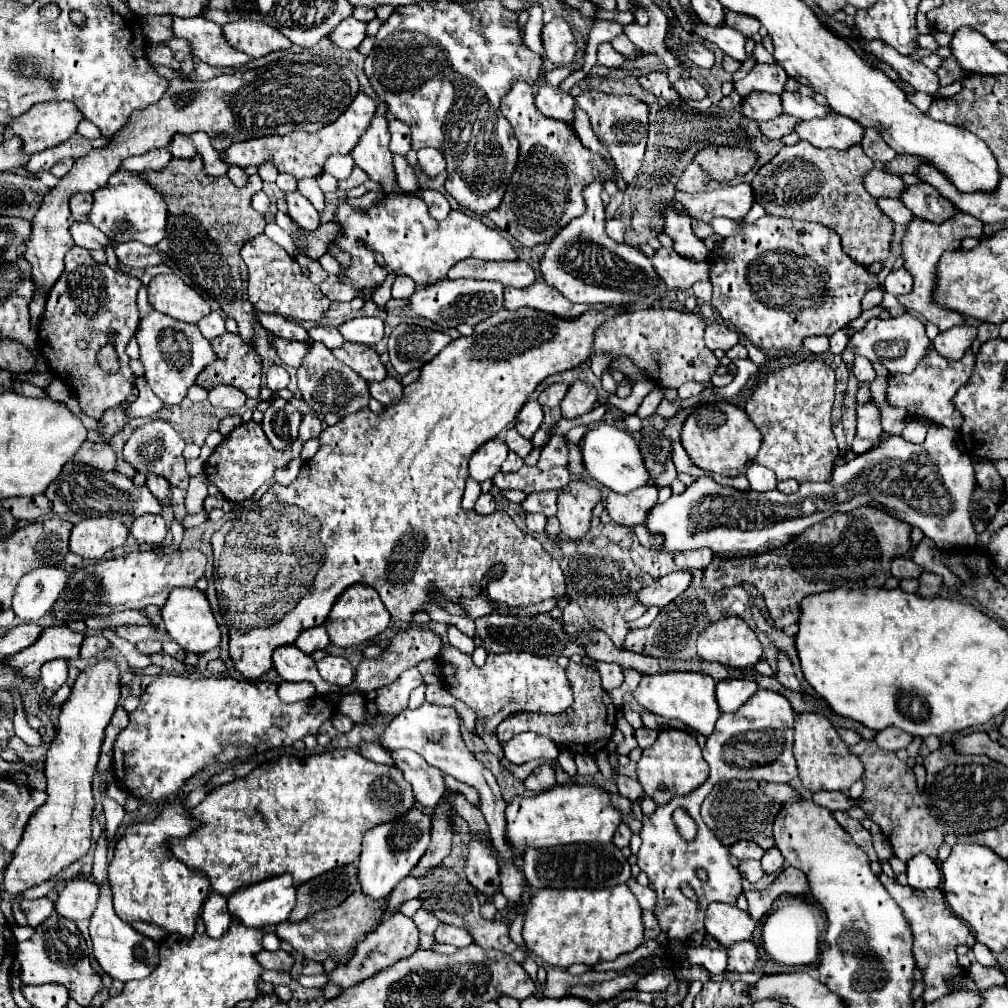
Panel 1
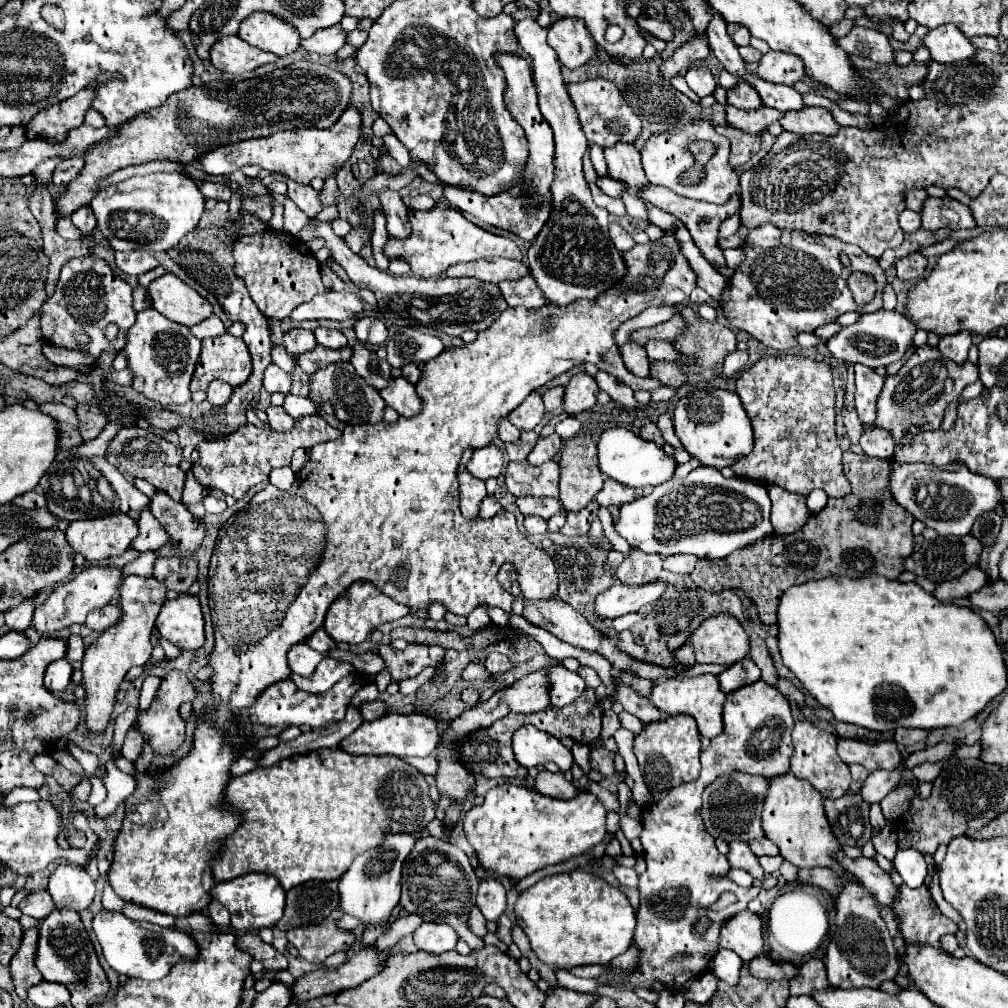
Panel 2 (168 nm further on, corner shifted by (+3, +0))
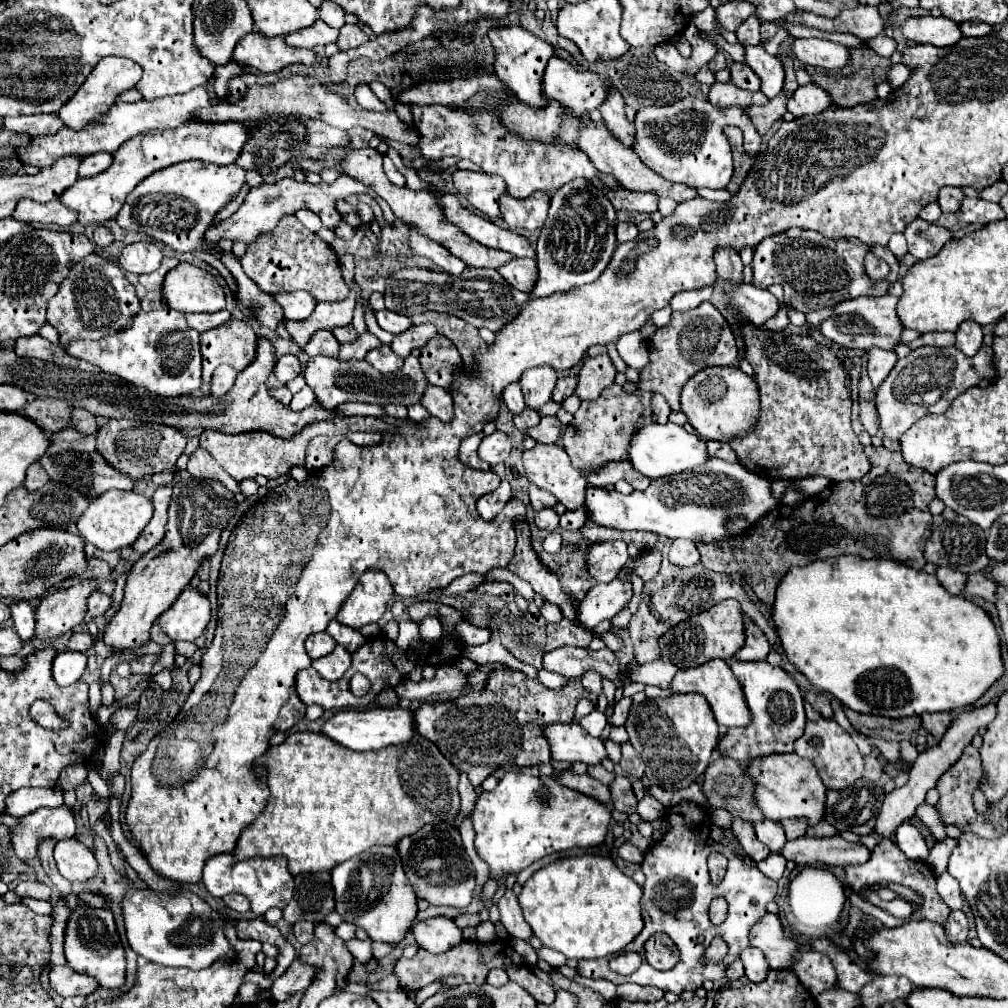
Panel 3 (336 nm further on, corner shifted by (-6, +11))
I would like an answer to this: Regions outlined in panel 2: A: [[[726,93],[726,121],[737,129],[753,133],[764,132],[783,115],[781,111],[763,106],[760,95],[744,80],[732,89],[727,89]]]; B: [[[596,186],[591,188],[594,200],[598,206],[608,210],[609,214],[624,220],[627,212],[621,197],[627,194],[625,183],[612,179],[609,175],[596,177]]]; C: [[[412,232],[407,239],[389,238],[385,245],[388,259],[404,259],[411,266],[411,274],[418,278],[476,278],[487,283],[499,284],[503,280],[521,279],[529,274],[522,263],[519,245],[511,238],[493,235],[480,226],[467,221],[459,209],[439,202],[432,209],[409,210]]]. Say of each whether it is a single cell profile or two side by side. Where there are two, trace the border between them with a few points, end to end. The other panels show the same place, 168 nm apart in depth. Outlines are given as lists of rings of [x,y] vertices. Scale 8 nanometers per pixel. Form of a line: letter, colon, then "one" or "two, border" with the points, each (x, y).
A: two, border (727, 104), (745, 109), (755, 109), (760, 105), (762, 106)
B: two, border (596, 187), (609, 196), (620, 198)
C: two, border (521, 261), (496, 256), (456, 262), (444, 272), (445, 275)

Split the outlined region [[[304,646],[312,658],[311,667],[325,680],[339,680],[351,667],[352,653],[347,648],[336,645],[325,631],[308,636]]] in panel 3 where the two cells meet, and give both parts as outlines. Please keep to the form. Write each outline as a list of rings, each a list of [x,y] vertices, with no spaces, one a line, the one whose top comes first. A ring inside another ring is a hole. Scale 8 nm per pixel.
[[[325,631],[311,634],[307,637],[307,641],[304,643],[306,652],[312,660],[328,656],[330,652],[333,652],[335,645],[336,643],[333,638],[331,638]]]
[[[335,645],[333,652],[323,658],[311,661],[311,667],[325,680],[334,681],[343,677],[352,664],[352,653],[347,648]]]

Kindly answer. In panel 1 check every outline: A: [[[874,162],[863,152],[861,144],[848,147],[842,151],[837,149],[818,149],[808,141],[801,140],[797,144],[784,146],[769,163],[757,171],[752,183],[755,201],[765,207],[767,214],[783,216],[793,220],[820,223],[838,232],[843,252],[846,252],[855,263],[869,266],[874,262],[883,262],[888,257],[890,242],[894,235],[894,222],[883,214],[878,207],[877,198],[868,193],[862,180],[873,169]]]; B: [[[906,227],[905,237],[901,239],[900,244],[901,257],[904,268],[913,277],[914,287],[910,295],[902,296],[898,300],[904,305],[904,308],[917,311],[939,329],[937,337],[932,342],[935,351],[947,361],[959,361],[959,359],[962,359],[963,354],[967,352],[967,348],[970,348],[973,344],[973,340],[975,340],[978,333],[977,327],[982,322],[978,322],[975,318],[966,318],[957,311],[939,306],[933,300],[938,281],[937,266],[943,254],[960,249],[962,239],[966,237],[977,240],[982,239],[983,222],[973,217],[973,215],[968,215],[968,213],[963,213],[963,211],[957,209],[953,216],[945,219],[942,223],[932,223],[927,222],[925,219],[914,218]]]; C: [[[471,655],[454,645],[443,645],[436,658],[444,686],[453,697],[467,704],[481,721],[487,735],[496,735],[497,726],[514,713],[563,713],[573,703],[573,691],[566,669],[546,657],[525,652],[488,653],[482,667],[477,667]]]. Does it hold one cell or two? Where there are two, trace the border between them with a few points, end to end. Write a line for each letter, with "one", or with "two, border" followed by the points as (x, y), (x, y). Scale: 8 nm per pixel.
A: one
B: two, border (976, 328), (961, 324), (951, 326), (939, 332)
C: one

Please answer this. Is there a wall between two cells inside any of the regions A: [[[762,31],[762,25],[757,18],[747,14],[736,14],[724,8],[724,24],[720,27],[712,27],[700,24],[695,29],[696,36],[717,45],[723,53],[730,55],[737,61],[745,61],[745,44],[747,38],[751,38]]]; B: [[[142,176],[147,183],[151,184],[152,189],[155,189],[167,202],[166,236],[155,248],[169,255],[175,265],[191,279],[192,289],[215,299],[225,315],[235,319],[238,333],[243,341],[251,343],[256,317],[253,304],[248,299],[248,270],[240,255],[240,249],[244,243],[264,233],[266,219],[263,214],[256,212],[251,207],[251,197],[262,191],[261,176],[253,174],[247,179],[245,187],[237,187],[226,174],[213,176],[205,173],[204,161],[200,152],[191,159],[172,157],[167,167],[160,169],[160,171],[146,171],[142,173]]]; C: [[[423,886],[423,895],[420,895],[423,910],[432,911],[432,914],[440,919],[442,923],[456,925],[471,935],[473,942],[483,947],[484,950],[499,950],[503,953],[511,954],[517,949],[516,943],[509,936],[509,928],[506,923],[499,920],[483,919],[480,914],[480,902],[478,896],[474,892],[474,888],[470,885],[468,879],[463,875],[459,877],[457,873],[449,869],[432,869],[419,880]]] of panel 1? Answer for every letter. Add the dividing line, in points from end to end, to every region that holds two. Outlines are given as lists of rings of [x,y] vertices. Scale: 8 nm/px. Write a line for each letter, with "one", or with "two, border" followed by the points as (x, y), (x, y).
A: two, border (723, 25), (726, 24), (748, 36)
B: one
C: one

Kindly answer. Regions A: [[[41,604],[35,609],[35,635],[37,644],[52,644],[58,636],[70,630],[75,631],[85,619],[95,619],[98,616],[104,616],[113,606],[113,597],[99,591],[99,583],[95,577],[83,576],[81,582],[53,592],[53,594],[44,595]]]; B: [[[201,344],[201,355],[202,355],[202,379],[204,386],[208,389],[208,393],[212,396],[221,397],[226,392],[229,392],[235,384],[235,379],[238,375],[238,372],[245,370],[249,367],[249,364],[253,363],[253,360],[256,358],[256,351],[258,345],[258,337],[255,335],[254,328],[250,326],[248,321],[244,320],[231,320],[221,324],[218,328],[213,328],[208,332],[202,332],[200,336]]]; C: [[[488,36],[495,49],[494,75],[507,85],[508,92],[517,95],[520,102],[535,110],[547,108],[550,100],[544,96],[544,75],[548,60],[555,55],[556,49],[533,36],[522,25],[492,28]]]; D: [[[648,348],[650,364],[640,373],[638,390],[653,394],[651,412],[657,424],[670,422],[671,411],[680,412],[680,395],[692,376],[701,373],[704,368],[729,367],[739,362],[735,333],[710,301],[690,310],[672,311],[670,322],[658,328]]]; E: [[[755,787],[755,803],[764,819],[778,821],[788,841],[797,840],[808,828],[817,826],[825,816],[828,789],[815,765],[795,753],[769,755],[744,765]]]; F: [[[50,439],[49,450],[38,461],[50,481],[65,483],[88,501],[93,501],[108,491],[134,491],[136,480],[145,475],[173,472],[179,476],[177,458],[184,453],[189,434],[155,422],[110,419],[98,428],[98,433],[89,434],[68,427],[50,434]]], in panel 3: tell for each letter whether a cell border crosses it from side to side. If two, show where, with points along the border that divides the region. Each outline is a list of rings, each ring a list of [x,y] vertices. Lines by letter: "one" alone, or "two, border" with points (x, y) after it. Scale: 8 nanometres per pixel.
A: two, border (98, 591), (96, 590), (87, 599), (87, 617)
B: two, border (238, 371), (228, 364), (221, 364), (212, 373), (208, 386)
C: one
D: two, border (653, 394), (655, 392), (659, 394), (672, 410)
E: two, border (778, 821), (784, 818), (801, 818), (808, 827)
F: two, border (97, 433), (95, 440), (96, 449), (111, 464), (135, 480)

